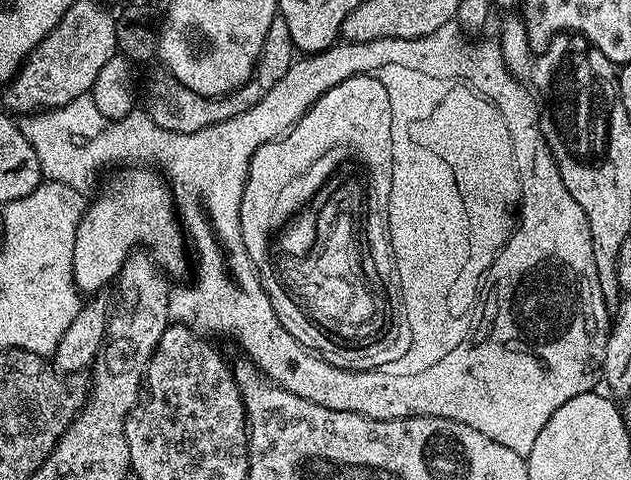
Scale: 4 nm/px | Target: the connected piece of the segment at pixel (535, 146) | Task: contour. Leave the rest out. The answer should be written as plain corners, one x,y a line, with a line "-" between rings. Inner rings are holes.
451,22
432,34
411,40
380,38
376,42
336,42
323,52
295,59
288,74
284,74
284,78
280,78
280,82
276,82
252,110
244,110
244,114
236,114
236,118
228,118
228,122
216,122
192,134
164,130
156,126
144,110
135,110
124,118
103,123
103,116
97,112
96,103
89,95
78,96
59,108
23,115
20,127
32,150
36,150
36,158
40,158
43,177
64,182
83,194
89,193
98,176
97,168
105,164
157,165
174,193
174,207
184,225
185,235
192,241
193,255
194,252
198,255
198,277
194,285
186,289
171,287
168,302
171,321
181,322
199,334
223,332
226,336
235,336
239,346
246,351
243,352
245,359
251,360
267,380
292,394
300,394
300,398
308,398
308,402
328,406
328,410
351,412
373,420
399,420
409,416
448,418
464,422
464,426
472,426
472,430
480,430
480,434
492,438
492,442
500,442
500,446
508,446
508,450
516,450
516,454
525,457
536,443
540,430
548,426
548,418
552,418
568,398
591,391
597,385
594,383
599,383
608,335
608,309
596,274
596,258
592,254
586,215
580,210
580,202
576,202
566,189
560,170
551,157
542,132
535,93
502,65
504,48
499,41
499,45
494,40
466,44
465,38
463,29
-
363,74
376,74
384,90
388,90
388,106
392,106
392,184
396,184
396,180
408,182
414,178
418,180
418,196
416,204
408,208
402,208
404,200
392,202
392,198
388,198
390,248
394,252
394,270
398,274
402,304
412,330
410,349
401,360
389,361
388,370
356,372
353,368
332,366
284,330
248,254
248,246
244,246
240,202
252,154
256,154
260,146
285,136
321,96
332,90
332,86
340,86
340,82
-
470,88
474,89
474,98
483,95
497,106
512,138
510,146
504,144
504,150
498,150
496,180
466,180
466,156
458,154
458,118
452,120
452,110
448,112
450,116
446,116
444,110
448,96
-
86,123
103,123
104,126
91,140
86,140
-
434,160
442,160
454,180
430,180
430,174
434,174
430,172
430,164
434,164
-
402,216
408,220
510,220
510,228
506,228
506,240
488,254
490,264
486,264
486,268
482,268
484,264
476,264
476,256
472,256
470,266
466,266
468,270
464,270
462,264
468,260
460,262
460,266
452,264
452,260
440,260
434,250
426,248
426,236
420,236
418,228
410,226
410,222
398,222
-
481,288
486,288
486,304
491,312
490,329
475,344
461,344
470,328
470,311
476,306
-
452,292
454,296
468,298
450,304
446,302
448,298
438,298
438,294
450,296

